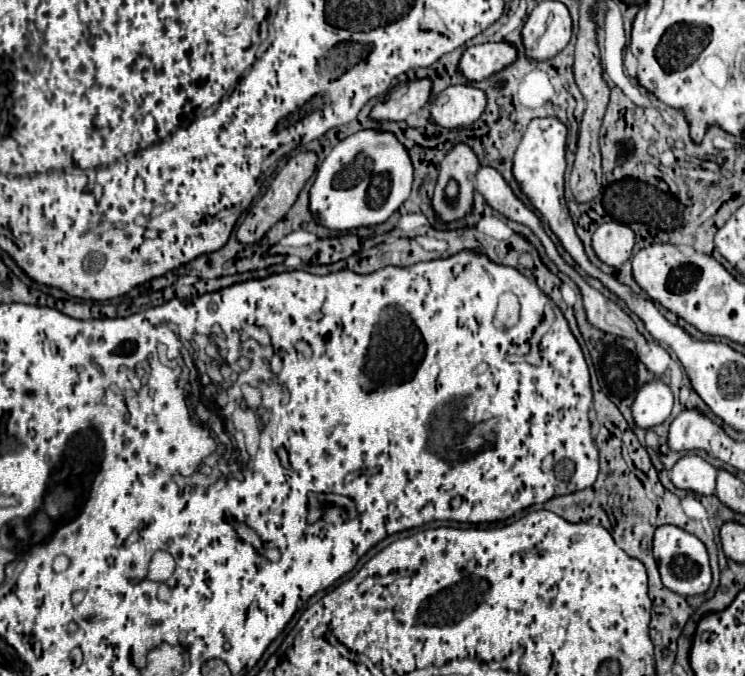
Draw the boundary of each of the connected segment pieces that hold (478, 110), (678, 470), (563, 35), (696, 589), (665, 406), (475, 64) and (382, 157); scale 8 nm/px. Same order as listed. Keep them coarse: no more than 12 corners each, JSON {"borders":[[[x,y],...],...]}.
{"borders":[[[472,85],[444,89],[430,107],[436,125],[472,125],[486,107]],[[698,455],[668,473],[678,489],[714,495],[718,471]],[[542,1],[522,29],[532,61],[556,57],[572,37],[558,1]],[[674,525],[654,533],[654,559],[670,591],[710,589],[704,543]],[[646,383],[632,405],[636,427],[664,423],[674,407],[668,385]],[[506,43],[468,47],[458,71],[482,81],[516,59]],[[358,131],[318,167],[310,213],[380,225],[408,199],[408,151]]]}

